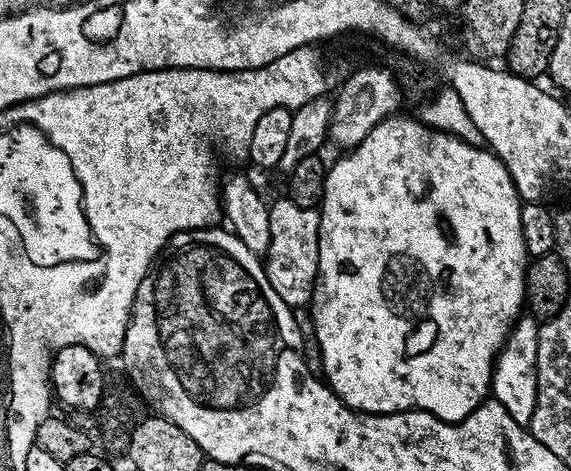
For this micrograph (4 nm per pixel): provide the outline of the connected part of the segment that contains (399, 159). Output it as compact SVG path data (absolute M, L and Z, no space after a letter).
M393 116L383 118L373 130L368 133L366 140L362 144L352 147L336 163L327 167L328 175L324 185L324 195L319 204L320 211L320 235L318 236L318 268L320 277L317 281L312 300L310 303L310 313L312 323L318 336L318 344L322 348L322 360L324 361L323 377L326 379L329 388L345 402L351 410L358 410L366 414L397 414L400 410L425 410L427 414L432 414L435 418L441 418L443 422L460 422L470 412L474 412L489 397L492 389L492 369L496 367L496 355L504 346L508 338L508 332L512 329L517 318L521 317L522 311L526 306L524 296L524 271L528 268L530 255L526 244L522 240L522 212L520 211L522 199L520 193L514 188L514 180L510 172L502 164L502 160L496 157L491 150L481 148L471 142L464 142L456 138L453 134L447 134L441 130L435 130L433 126L428 126L420 121L419 117L400 118Z

